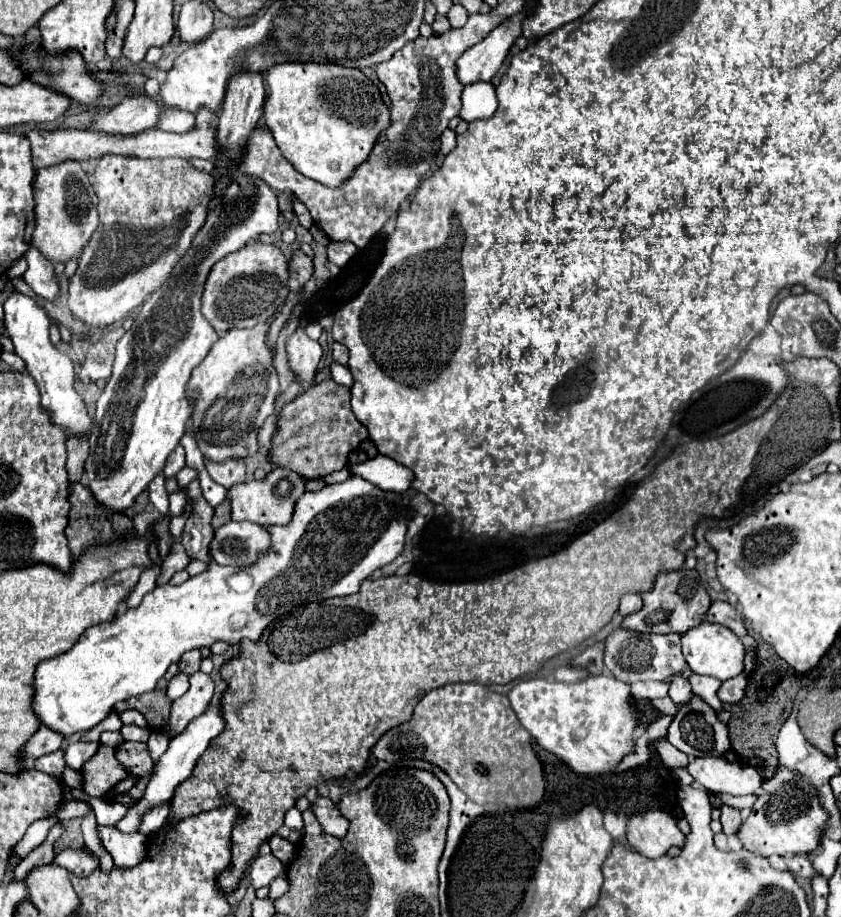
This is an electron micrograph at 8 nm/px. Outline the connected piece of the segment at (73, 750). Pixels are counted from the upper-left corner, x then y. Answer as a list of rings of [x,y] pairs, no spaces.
[[[85,741],[71,743],[65,749],[65,763],[67,763],[67,767],[79,771],[83,767],[83,763],[89,761],[95,755],[95,751],[97,751],[99,745],[101,745],[99,741],[93,741],[93,743],[85,743]]]

